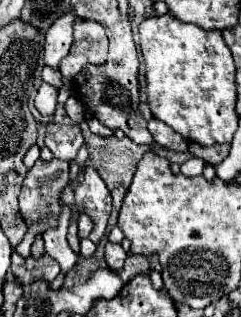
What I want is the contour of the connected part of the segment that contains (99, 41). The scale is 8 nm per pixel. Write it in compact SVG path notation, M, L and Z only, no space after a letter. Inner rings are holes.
M95 20L73 22L73 46L69 56L59 64L59 72L73 80L87 64L105 64L107 60L107 32Z

